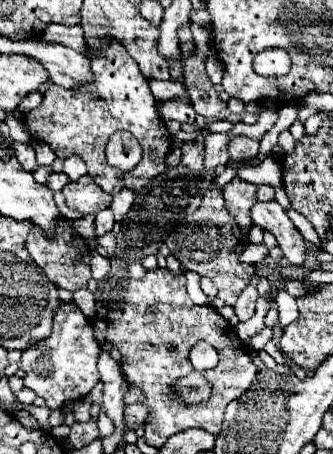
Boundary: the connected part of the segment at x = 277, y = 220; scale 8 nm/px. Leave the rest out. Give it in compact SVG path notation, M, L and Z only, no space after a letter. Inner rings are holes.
M276 200L256 202L254 210L252 210L252 220L254 220L254 224L258 224L264 230L268 230L270 234L274 234L274 238L278 240L278 246L282 248L286 260L292 266L304 264L310 246L302 238L298 228L292 224L286 210Z

